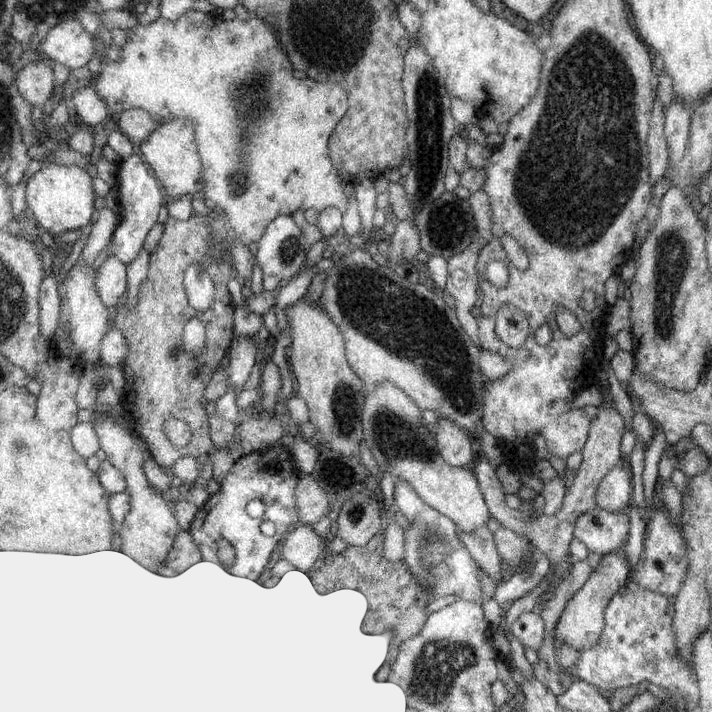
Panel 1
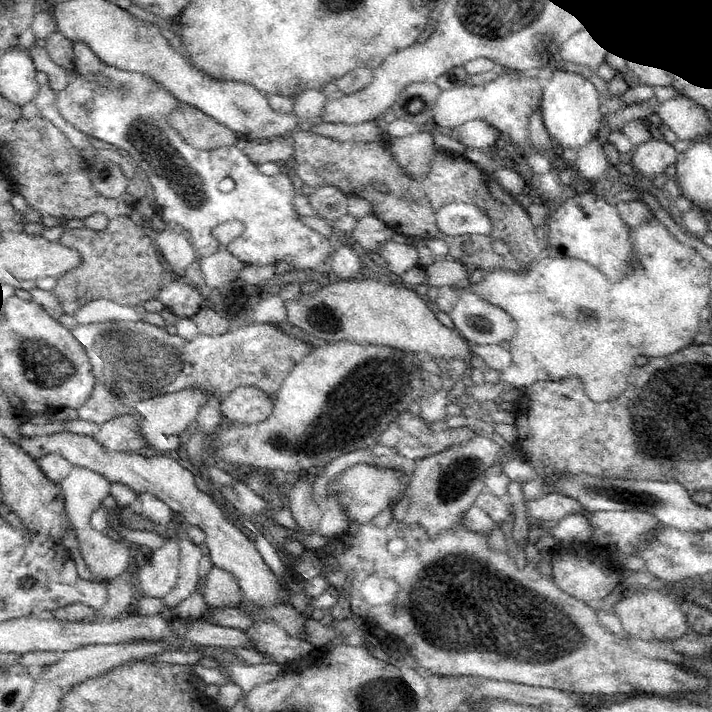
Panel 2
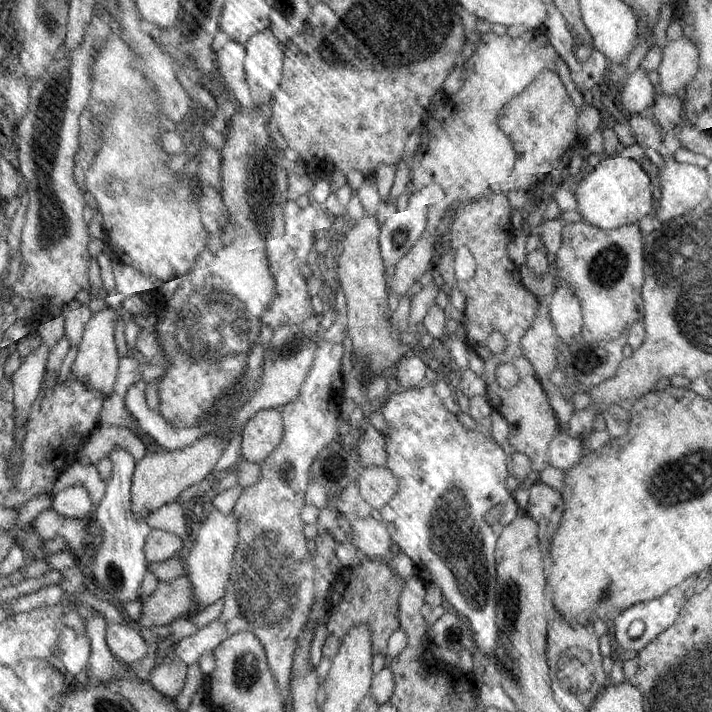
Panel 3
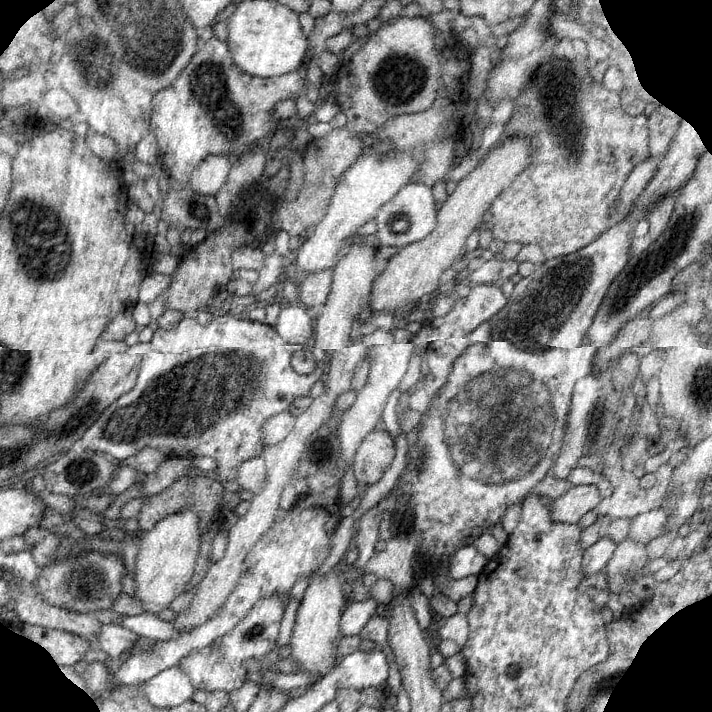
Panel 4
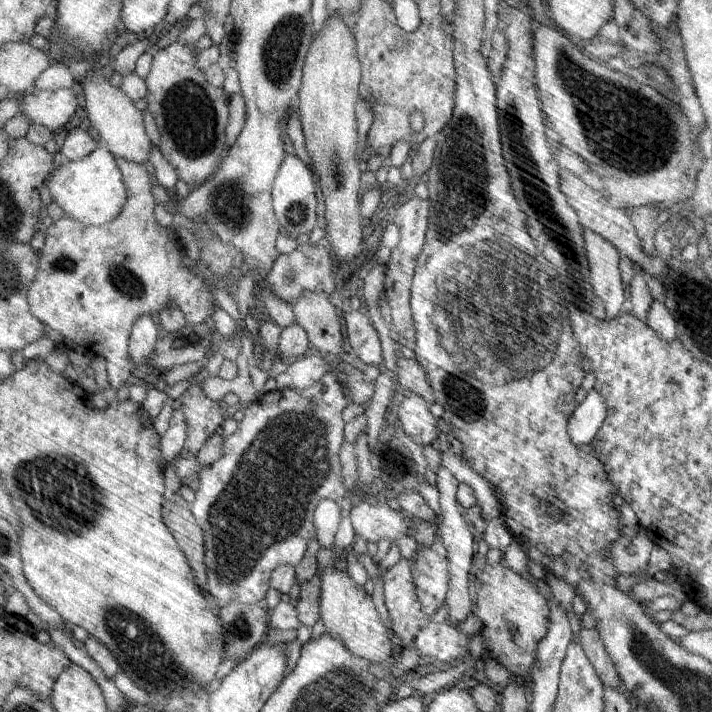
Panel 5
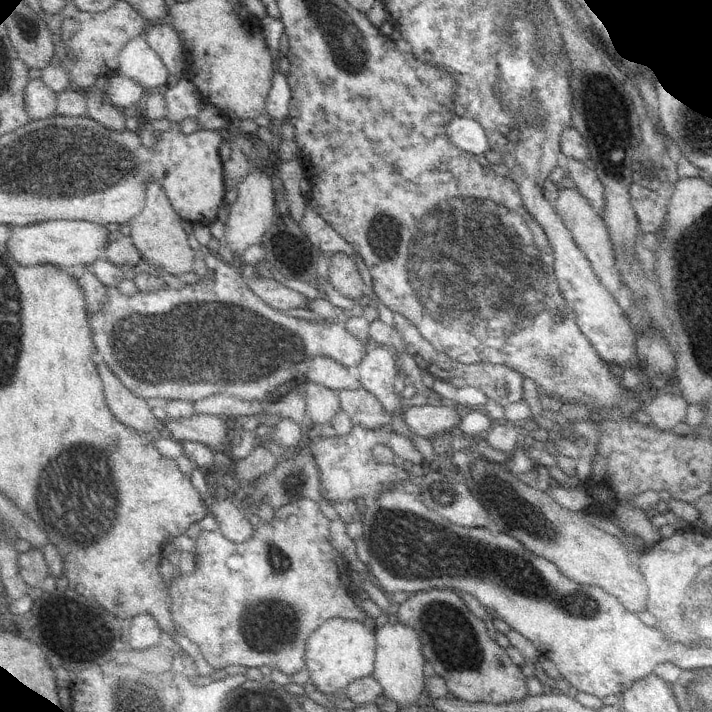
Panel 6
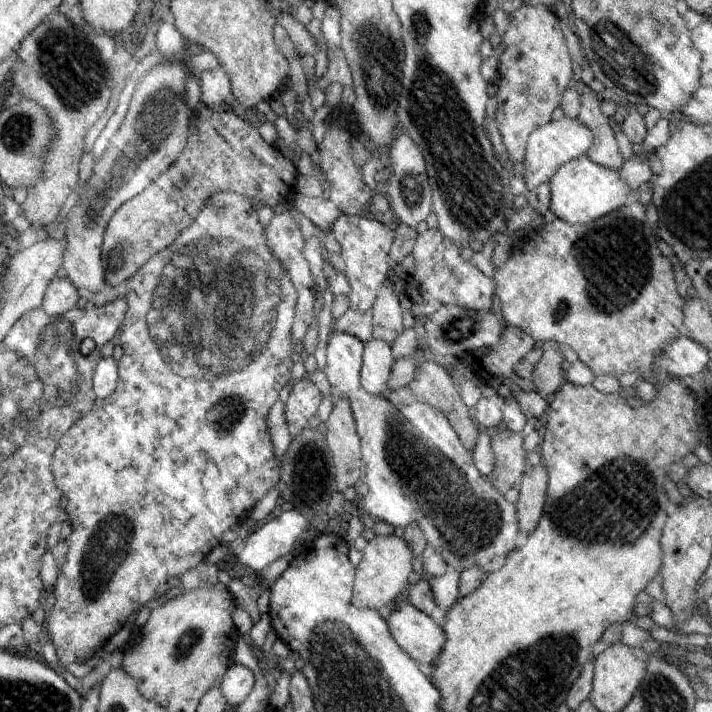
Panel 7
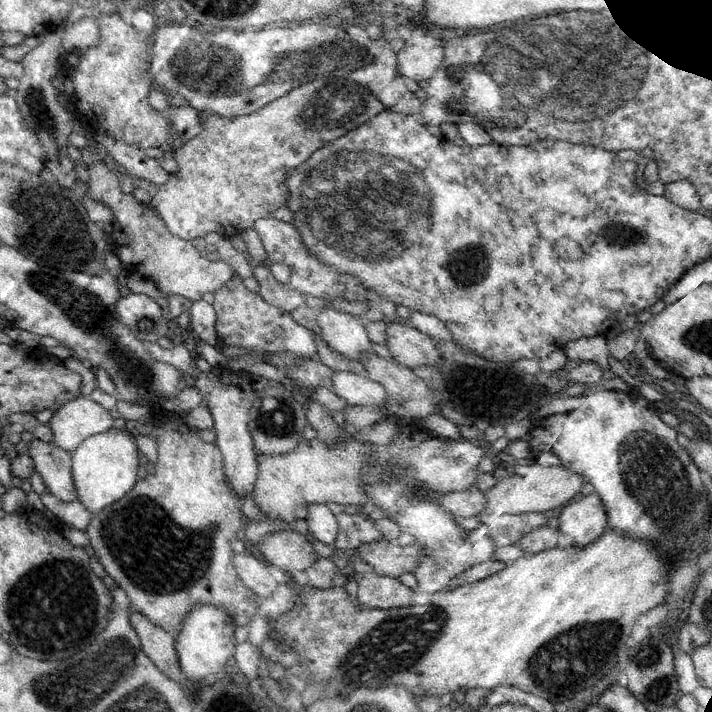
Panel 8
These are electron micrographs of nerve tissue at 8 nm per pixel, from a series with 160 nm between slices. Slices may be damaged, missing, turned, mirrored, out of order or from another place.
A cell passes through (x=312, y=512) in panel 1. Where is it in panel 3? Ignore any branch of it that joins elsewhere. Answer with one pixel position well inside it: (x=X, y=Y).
(x=377, y=484)

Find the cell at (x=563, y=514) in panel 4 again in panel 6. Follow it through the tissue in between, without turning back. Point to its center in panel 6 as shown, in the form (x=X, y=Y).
(x=589, y=229)

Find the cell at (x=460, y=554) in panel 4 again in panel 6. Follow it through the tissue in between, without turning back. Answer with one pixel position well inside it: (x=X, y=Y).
(x=467, y=134)

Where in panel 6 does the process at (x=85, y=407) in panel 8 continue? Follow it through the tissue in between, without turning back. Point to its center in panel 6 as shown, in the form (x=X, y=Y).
(x=398, y=665)

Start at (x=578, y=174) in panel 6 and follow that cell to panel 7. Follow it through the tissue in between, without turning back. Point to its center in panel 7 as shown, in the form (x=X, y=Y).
(x=151, y=137)

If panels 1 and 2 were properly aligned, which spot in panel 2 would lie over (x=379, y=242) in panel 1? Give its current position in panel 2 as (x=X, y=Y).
(x=455, y=402)

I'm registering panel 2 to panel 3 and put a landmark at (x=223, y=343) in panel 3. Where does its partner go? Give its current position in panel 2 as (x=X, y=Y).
(x=338, y=475)

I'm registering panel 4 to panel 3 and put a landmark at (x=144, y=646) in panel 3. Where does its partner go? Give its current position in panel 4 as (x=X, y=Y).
(x=320, y=693)

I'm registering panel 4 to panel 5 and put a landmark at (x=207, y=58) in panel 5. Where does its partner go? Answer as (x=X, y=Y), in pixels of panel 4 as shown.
(x=456, y=46)

